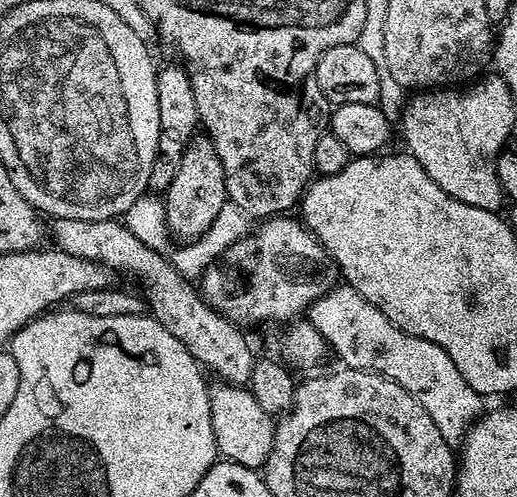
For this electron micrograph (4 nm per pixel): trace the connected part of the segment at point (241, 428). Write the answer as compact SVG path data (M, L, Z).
M224 380L214 381L209 386L211 404L211 428L215 432L217 453L226 462L243 464L260 471L273 447L274 419L255 401L255 396L245 386L232 386Z

